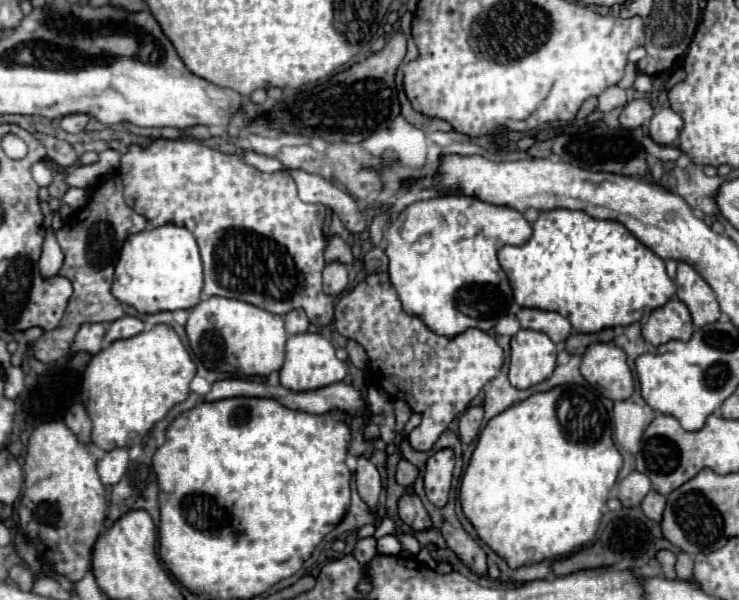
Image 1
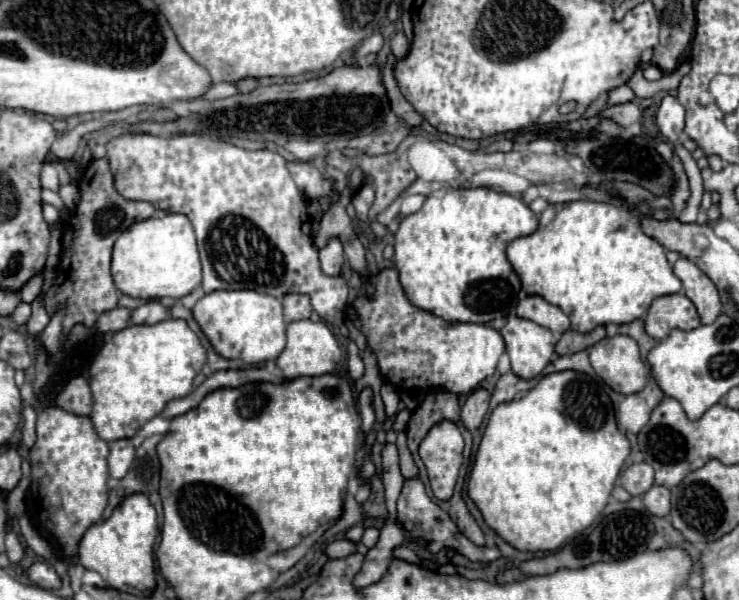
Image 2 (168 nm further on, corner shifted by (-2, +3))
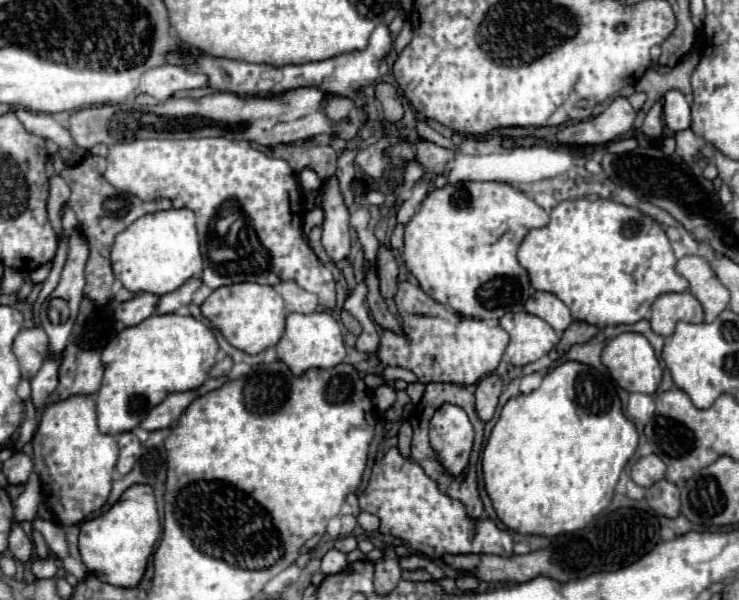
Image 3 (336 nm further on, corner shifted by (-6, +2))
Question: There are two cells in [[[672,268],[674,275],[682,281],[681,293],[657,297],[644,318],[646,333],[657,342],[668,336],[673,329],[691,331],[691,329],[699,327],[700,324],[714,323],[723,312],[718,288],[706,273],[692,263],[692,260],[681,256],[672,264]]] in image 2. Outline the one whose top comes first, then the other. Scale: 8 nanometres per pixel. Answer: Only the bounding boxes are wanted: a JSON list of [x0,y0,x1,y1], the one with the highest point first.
[[672,257,723,324],[644,293,701,342]]

